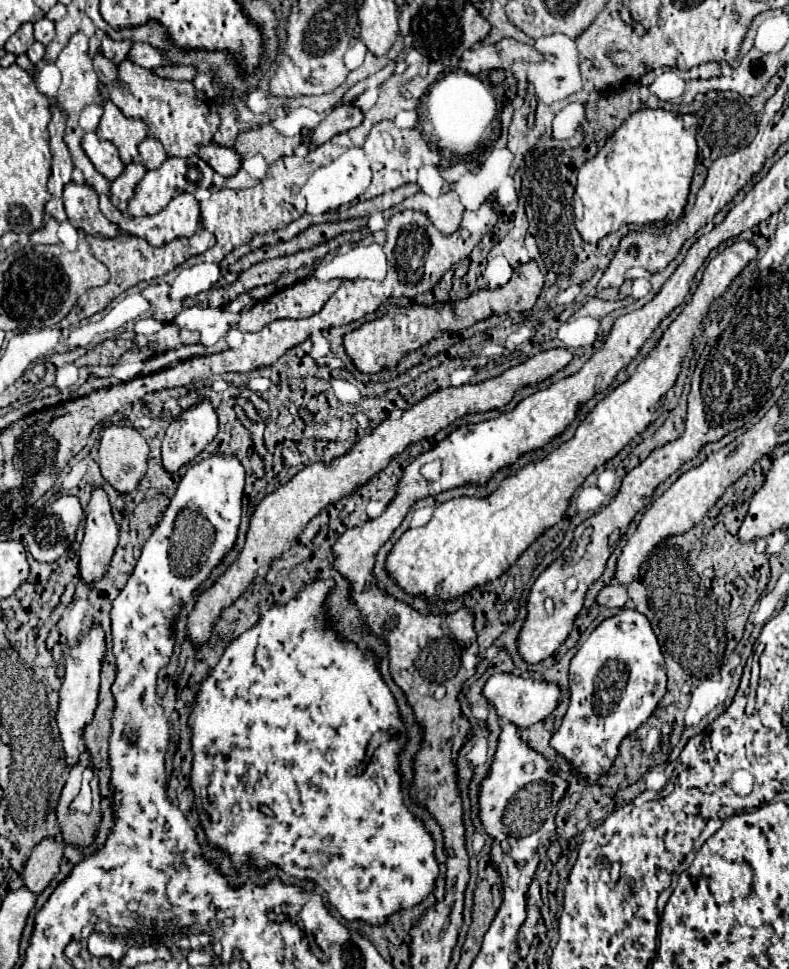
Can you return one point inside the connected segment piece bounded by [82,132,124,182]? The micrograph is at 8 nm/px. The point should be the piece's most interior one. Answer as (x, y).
(104, 156)

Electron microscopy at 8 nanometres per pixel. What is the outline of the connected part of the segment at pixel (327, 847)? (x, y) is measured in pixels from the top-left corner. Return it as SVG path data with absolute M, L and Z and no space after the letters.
M316 580L310 582L296 600L274 606L260 618L256 626L240 634L234 642L228 644L224 650L220 662L212 668L208 680L200 686L196 708L190 714L190 728L192 728L192 790L196 796L196 806L200 812L200 822L204 826L204 832L208 836L208 842L224 848L232 864L240 868L244 862L254 860L260 868L266 868L268 864L280 866L286 874L294 878L310 878L314 880L328 896L328 902L346 918L346 920L364 920L368 924L382 924L392 912L416 906L422 902L434 888L434 880L438 876L438 862L434 860L434 840L424 830L424 824L416 820L408 808L402 802L400 792L400 774L396 772L398 752L404 748L404 738L400 742L390 742L394 736L400 736L404 732L404 724L398 714L396 700L388 686L384 684L380 672L376 670L374 662L376 658L368 652L358 650L350 642L342 642L332 628L326 628L326 614L322 610L322 604L332 590L334 580Z

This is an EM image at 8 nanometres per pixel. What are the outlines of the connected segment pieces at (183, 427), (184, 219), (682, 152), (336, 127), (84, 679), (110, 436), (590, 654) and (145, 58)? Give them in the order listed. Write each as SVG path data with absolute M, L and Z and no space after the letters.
M208 400L182 412L170 422L162 440L162 466L174 474L192 462L218 434L218 416Z
M100 194L100 210L104 212L104 216L108 220L112 220L114 224L118 224L122 230L126 230L130 236L138 236L138 238L144 238L148 240L152 246L162 246L162 244L168 244L176 238L188 238L196 232L196 228L200 226L200 206L198 202L194 200L192 194L180 194L176 196L162 212L154 214L154 216L144 216L144 218L130 218L122 212L118 212L112 202L110 202L109 196Z
M638 110L604 144L596 158L578 170L574 226L582 240L596 244L624 224L676 222L684 212L698 160L696 116L668 110Z
M344 102L344 104L340 104L338 108L334 108L334 110L312 130L310 144L314 144L314 146L324 144L324 142L328 142L332 136L336 136L336 134L340 134L340 132L346 132L346 130L350 130L350 128L360 126L362 120L364 120L362 110L360 110L354 102Z
M94 624L88 636L70 650L66 658L66 672L64 682L60 688L60 706L58 706L58 728L62 736L62 750L66 752L68 766L74 766L78 762L78 756L82 752L82 734L80 730L92 720L96 704L98 704L98 688L100 688L100 666L104 658L106 646L104 646L104 630Z
M110 426L104 430L100 446L98 446L98 464L100 464L104 480L114 490L118 490L120 494L128 494L136 490L136 486L146 474L146 460L148 460L148 444L138 430L122 428L122 426Z
M622 610L620 614L604 620L574 654L568 676L570 704L560 728L554 732L550 740L550 746L566 758L566 762L572 766L572 774L578 776L578 780L596 782L612 768L614 758L618 756L620 742L648 720L648 716L658 706L660 698L666 694L664 656L646 616L642 616L636 610Z
M134 44L128 52L128 58L134 64L140 64L142 68L154 68L154 66L166 66L168 62L164 60L164 56L160 54L160 50L148 46L148 44Z

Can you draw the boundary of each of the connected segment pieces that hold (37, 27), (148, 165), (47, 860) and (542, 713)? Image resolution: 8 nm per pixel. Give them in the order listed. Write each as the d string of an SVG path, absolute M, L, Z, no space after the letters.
M46 18L38 20L38 22L34 24L34 38L46 46L46 44L54 38L54 22L50 22L50 20L46 20Z
M146 138L138 146L138 152L140 152L140 164L144 164L146 170L156 170L166 160L166 152L164 152L162 144L154 138Z
M62 836L44 838L40 844L36 844L24 866L24 886L30 892L40 894L50 884L50 880L58 874L62 854L64 854Z
M494 674L488 678L486 686L482 688L482 696L496 710L500 720L506 720L510 724L516 724L516 728L526 730L528 726L532 726L552 714L552 710L558 706L560 688L556 684L548 684L548 682L540 682L540 680L530 680L530 678L524 680L514 674Z

